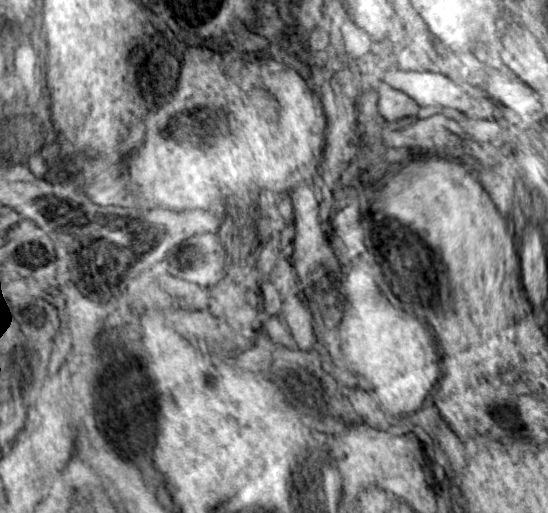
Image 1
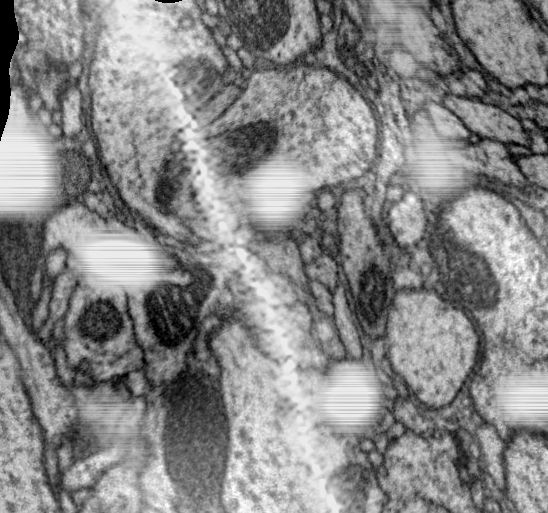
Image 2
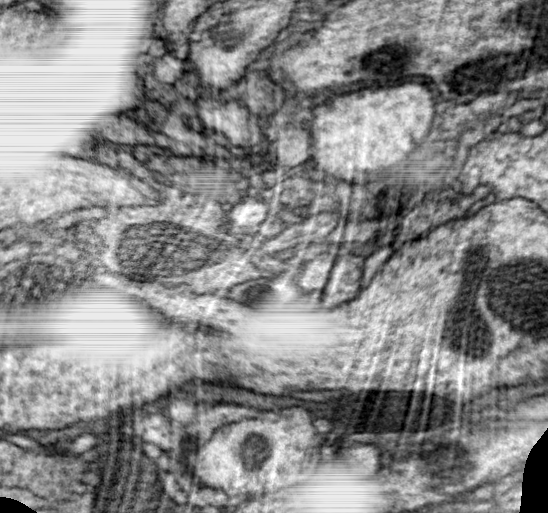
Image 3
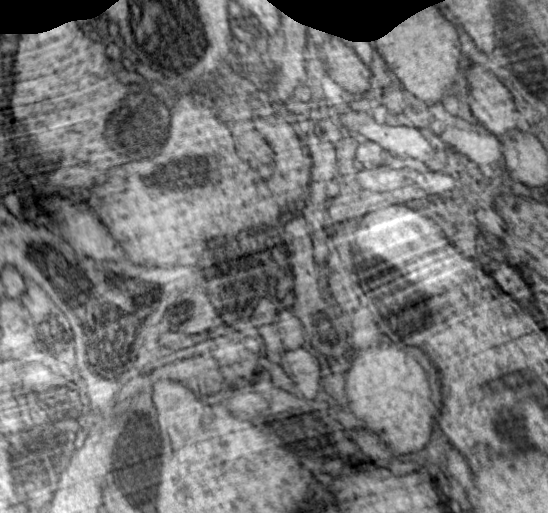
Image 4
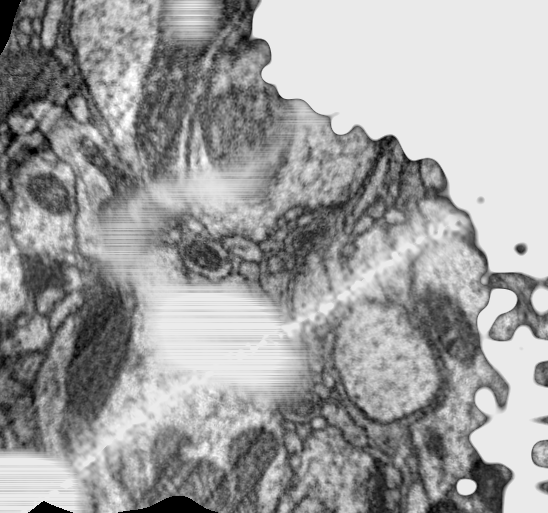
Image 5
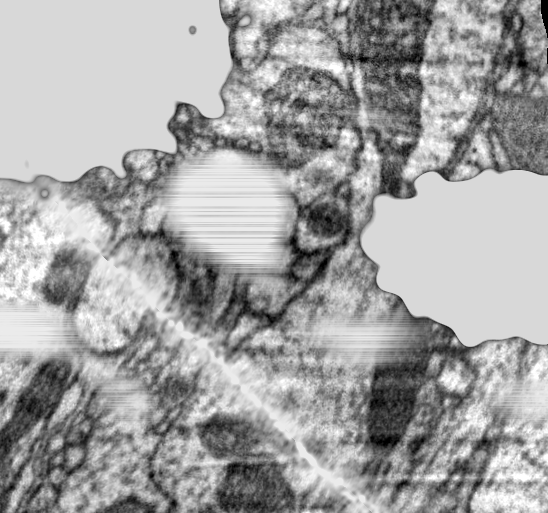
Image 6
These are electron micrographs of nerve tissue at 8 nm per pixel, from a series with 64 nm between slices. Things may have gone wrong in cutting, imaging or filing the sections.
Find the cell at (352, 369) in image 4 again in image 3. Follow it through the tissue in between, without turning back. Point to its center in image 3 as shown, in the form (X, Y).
(376, 128)

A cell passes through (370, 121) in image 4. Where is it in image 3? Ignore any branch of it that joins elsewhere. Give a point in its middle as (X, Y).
(185, 5)

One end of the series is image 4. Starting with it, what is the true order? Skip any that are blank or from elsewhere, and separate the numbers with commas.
4, 1, 2, 5, 6, 3

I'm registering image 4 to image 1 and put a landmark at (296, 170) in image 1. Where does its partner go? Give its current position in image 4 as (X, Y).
(287, 208)

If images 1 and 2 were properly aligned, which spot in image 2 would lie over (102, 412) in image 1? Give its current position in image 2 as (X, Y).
(174, 459)

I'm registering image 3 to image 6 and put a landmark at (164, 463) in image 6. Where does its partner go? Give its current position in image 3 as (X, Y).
(518, 209)

